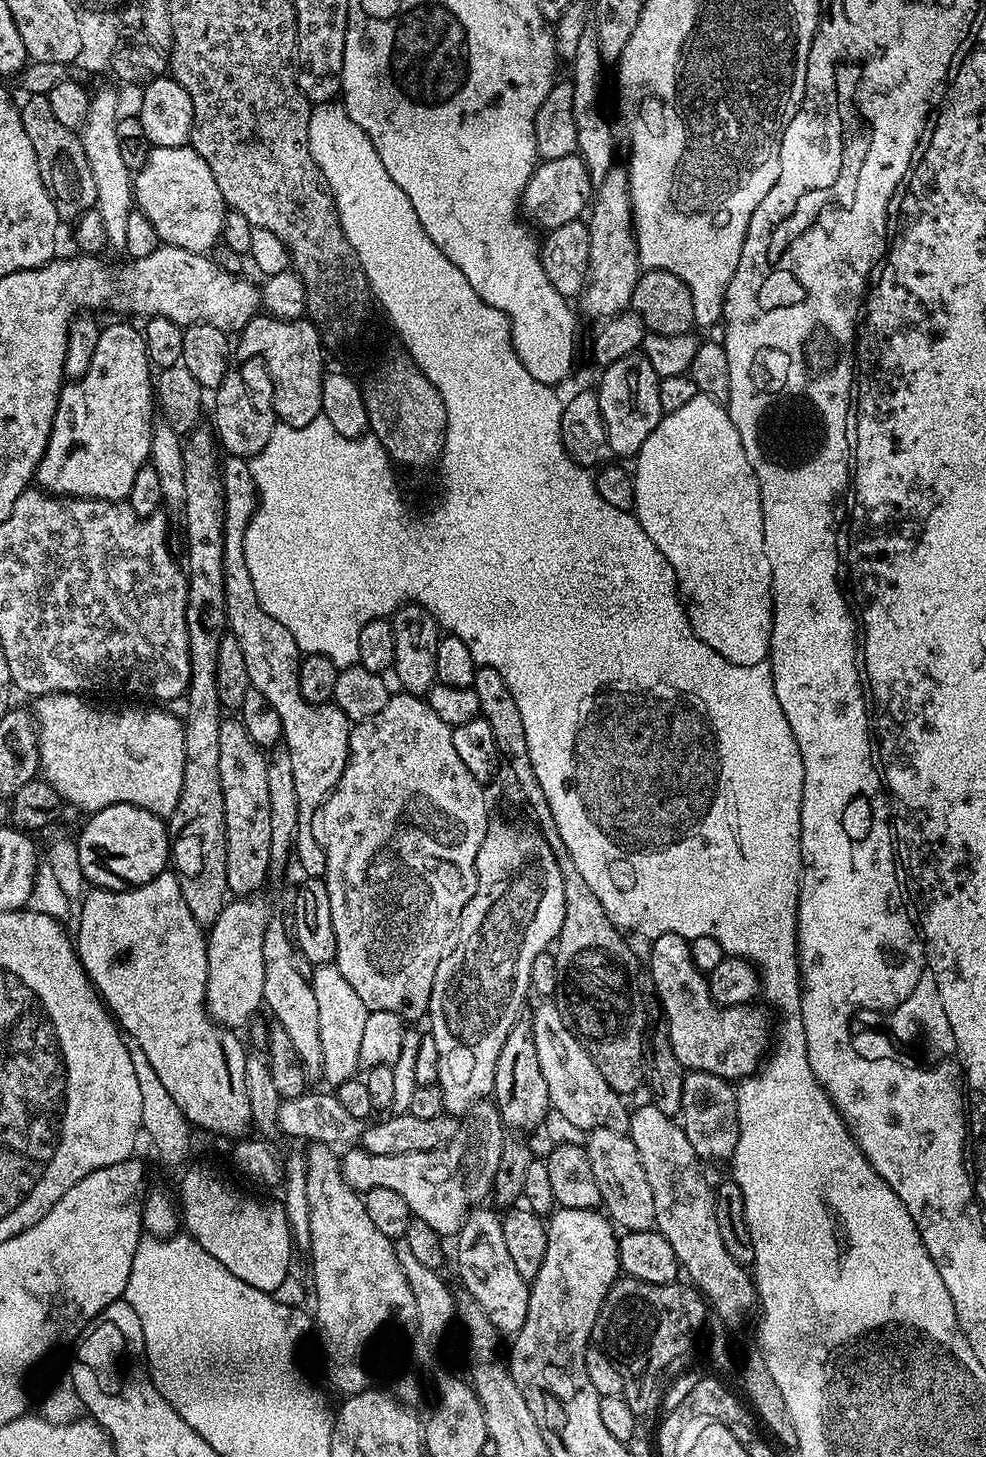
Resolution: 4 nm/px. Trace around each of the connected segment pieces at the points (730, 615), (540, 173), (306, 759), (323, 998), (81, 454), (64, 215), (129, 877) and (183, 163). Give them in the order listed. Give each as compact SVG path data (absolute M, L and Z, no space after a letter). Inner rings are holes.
M697 394L694 398L690 398L690 402L686 402L686 406L682 406L681 409L661 415L658 426L652 431L650 438L646 438L646 442L642 442L640 451L634 457L634 463L636 463L636 468L634 467L636 521L642 526L642 530L646 530L646 534L650 534L650 542L654 542L654 546L658 546L658 550L662 550L666 562L670 562L676 575L679 591L683 593L690 605L687 609L688 621L694 634L699 640L706 642L706 646L710 646L712 650L722 654L722 658L726 658L738 666L765 663L770 656L770 638L772 637L772 571L764 549L764 511L760 505L760 483L746 458L742 438L730 418L727 407L721 401L715 400L713 396Z
M579 154L554 158L537 163L531 178L528 179L527 187L524 188L522 212L537 229L551 230L566 226L566 222L581 219L589 211L593 196L594 185L588 167L584 165L584 159Z
M228 456L223 461L220 477L224 487L224 589L226 590L226 614L230 634L238 638L238 646L242 646L242 658L246 658L246 674L250 674L252 687L278 710L278 718L282 722L283 745L290 754L290 763L294 769L294 790L298 794L298 810L301 817L298 822L298 834L294 849L294 860L300 863L300 868L308 878L323 877L326 870L326 854L322 846L314 838L312 822L310 818L324 805L324 799L332 793L332 787L340 781L342 770L348 761L348 733L350 721L348 715L334 702L327 704L312 704L302 694L300 689L300 662L302 653L294 642L294 634L282 626L258 602L258 594L254 594L254 582L250 582L249 572L246 570L246 558L244 557L244 531L250 526L252 516L258 507L256 495L256 479L252 473L251 463L243 456Z
M335 963L322 964L311 973L310 979L314 990L314 999L318 1002L318 1026L322 1038L324 1055L323 1079L328 1079L332 1086L353 1079L357 1075L356 1067L362 1064L362 1030L366 1030L366 1018L369 1011L362 998L354 994L354 986L342 978Z
M132 324L105 327L98 338L98 350L94 350L90 370L86 370L78 382L65 383L60 389L56 420L52 423L40 465L36 467L35 483L43 491L57 496L89 496L95 500L127 501L130 486L134 486L136 469L150 460L154 427L152 412L154 416L154 372L150 367L143 331Z
M29 95L25 104L19 105L22 127L34 146L34 154L38 158L38 170L42 174L42 182L54 202L54 210L58 210L61 221L75 222L86 210L96 206L96 183L90 170L90 162L84 153L79 135L73 129L62 126L58 118L54 118L54 109L50 107L47 95Z
M115 804L91 813L81 830L75 837L78 846L78 862L82 862L82 874L89 885L100 890L123 892L141 888L150 882L159 872L165 871L170 864L170 841L165 821L150 810L139 808L133 804Z
M190 146L182 148L152 148L146 162L134 176L134 200L139 211L144 212L150 225L154 226L159 239L165 245L201 254L216 247L224 231L226 205L210 166Z

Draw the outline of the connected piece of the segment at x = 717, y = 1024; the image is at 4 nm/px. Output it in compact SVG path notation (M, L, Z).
M671 932L655 937L651 944L648 968L668 1019L666 1027L674 1058L686 1070L709 1072L729 1082L755 1077L770 1048L767 1014L757 1006L721 1008L716 1004L708 989L708 977L698 970L691 943L684 937Z

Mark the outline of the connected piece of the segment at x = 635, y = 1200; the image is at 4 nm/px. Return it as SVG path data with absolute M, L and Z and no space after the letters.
M593 1128L586 1136L586 1151L600 1191L600 1203L613 1225L624 1232L653 1231L656 1226L654 1194L650 1182L646 1182L646 1170L642 1170L642 1158L632 1137L609 1128Z

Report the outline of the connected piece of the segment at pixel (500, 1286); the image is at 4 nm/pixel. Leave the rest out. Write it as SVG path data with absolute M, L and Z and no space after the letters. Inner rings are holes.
M487 1206L475 1207L466 1217L454 1237L456 1243L456 1272L463 1291L468 1292L484 1310L491 1325L502 1336L514 1336L526 1320L529 1305L529 1283L524 1280L514 1262L502 1234L502 1219Z

